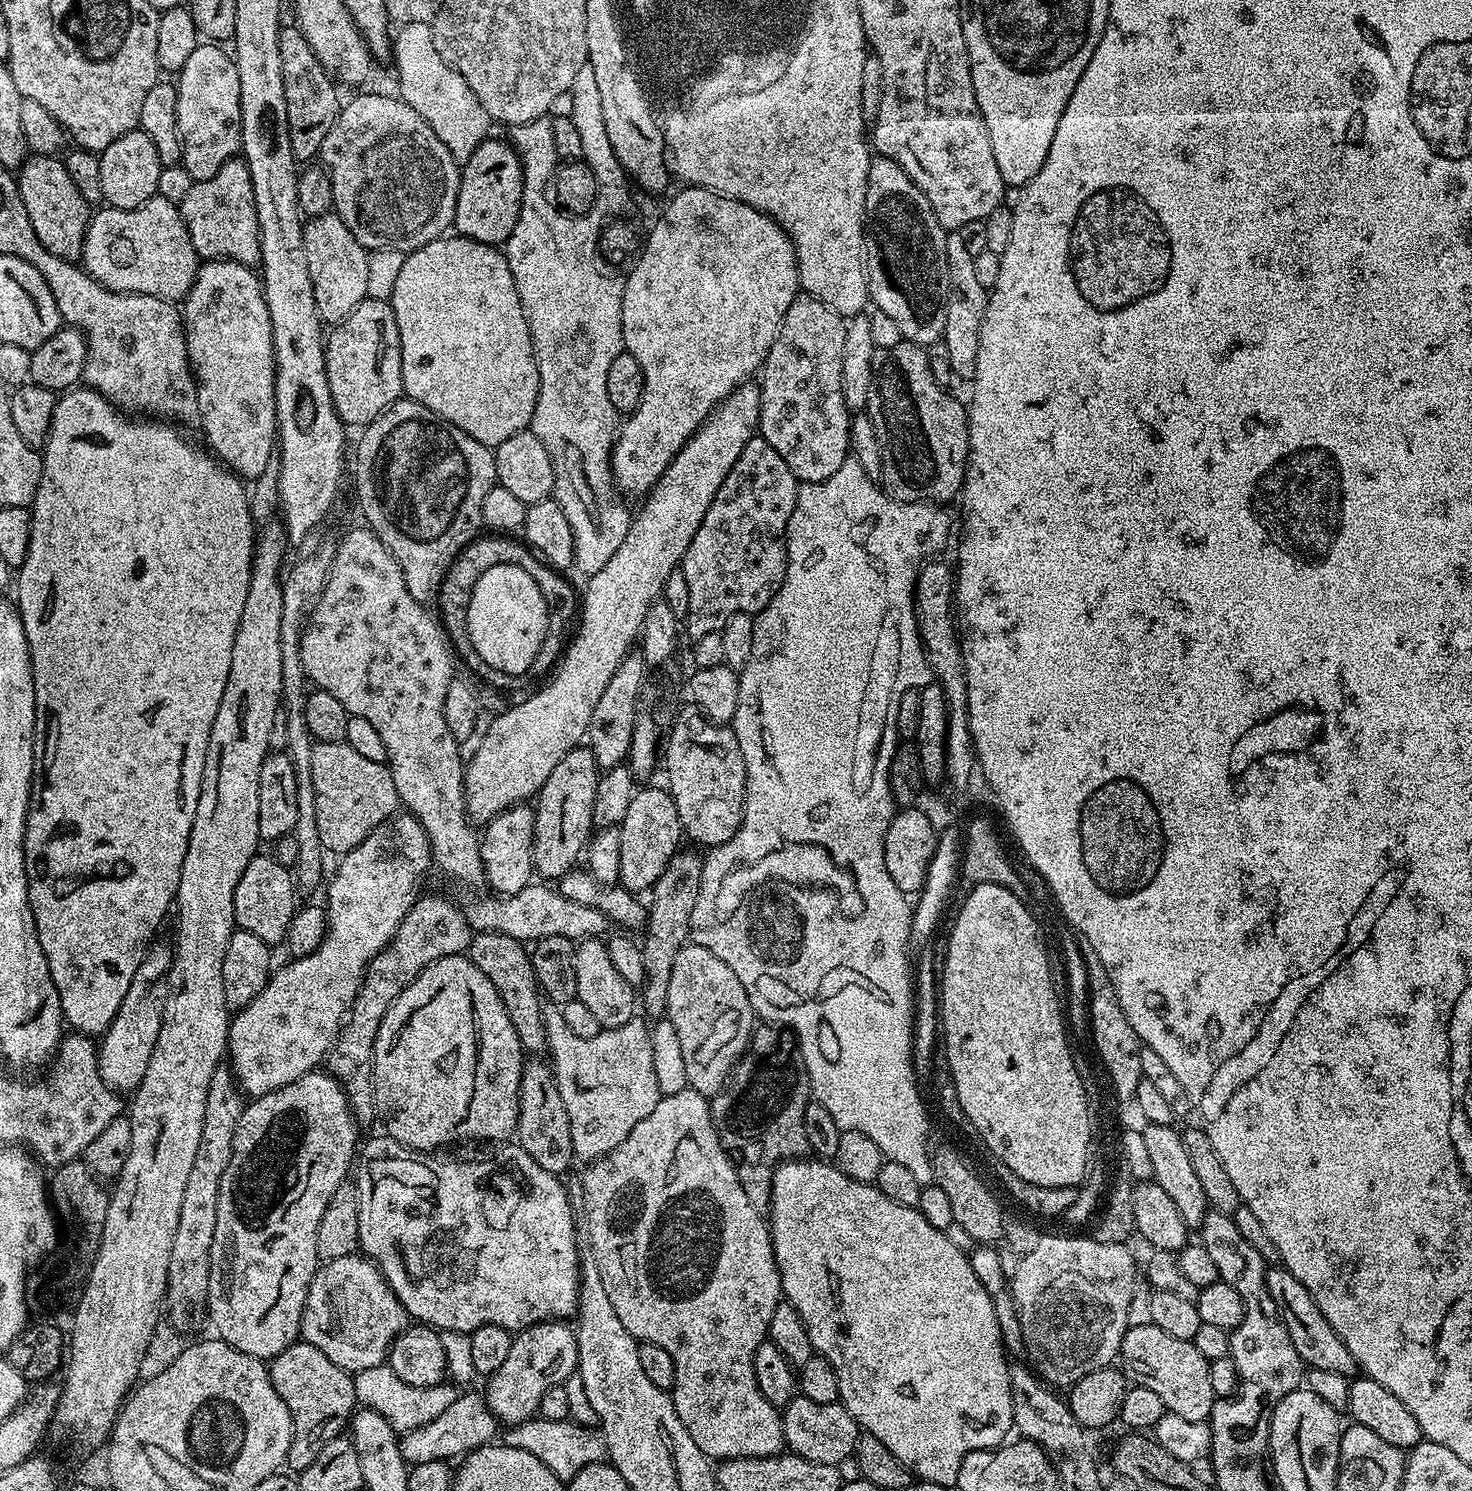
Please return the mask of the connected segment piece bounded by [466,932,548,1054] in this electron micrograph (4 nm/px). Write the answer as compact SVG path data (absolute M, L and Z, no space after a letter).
M478 932L473 935L466 955L474 962L474 966L478 966L478 970L482 970L482 974L490 978L490 982L494 982L494 990L498 990L506 1006L506 1014L510 1014L510 1022L514 1022L514 1030L525 1053L543 1053L548 1047L544 1025L544 1004L529 949L521 941L506 934Z

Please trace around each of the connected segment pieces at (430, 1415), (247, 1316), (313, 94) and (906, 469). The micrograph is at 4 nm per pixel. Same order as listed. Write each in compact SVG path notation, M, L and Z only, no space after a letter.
M387 1363L355 1373L352 1381L357 1405L376 1411L397 1434L413 1432L426 1422L434 1422L434 1418L438 1418L438 1414L442 1414L442 1410L446 1410L446 1406L450 1406L458 1394L457 1389L448 1382L438 1386L410 1386L410 1382L402 1382L402 1378L398 1378Z
M313 1070L307 1072L302 1078L298 1078L294 1082L290 1082L281 1088L275 1088L273 1092L267 1092L264 1096L257 1096L245 1107L244 1112L240 1115L238 1126L234 1130L234 1146L230 1154L230 1166L226 1166L226 1174L222 1174L222 1186L218 1194L218 1226L214 1226L214 1246L210 1250L210 1286L208 1287L208 1306L206 1309L207 1319L212 1319L212 1324L216 1327L215 1335L219 1339L224 1340L230 1346L234 1346L234 1350L242 1350L242 1354L250 1354L259 1360L270 1362L278 1354L282 1354L282 1350L289 1348L291 1344L297 1343L301 1339L300 1323L302 1322L302 1314L306 1306L306 1294L310 1290L310 1282L314 1278L318 1267L316 1258L316 1239L318 1238L318 1222L322 1222L322 1213L326 1210L326 1206L330 1202L330 1198L334 1194L334 1190L338 1190L340 1184L345 1183L349 1179L348 1171L353 1171L354 1157L358 1152L358 1140L356 1144L356 1131L358 1125L356 1117L352 1115L352 1108L348 1105L348 1096L344 1093L344 1087L340 1084L339 1079L333 1076L328 1070Z
M295 26L281 27L280 53L282 54L282 86L286 90L286 114L288 115L290 142L297 161L308 162L304 160L310 159L311 156L313 159L319 153L326 134L330 134L330 126L334 126L336 115L342 107L342 100L336 97L337 85L334 83L333 77L329 76L322 66L322 62L318 62L314 50L310 50L310 42L306 42L306 38L300 33L299 28Z
M902 342L893 348L878 348L872 359L872 377L870 378L870 398L866 409L868 417L874 422L874 430L878 434L878 446L882 454L882 470L879 483L885 493L893 500L901 500L904 504L939 504L947 505L947 500L952 500L961 495L964 487L964 470L968 463L968 408L959 404L948 392L935 381L930 370L925 349L919 344Z

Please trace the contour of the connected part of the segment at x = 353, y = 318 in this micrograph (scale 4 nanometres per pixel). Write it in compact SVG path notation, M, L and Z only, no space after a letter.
M363 300L354 310L354 314L350 314L350 318L335 325L324 341L324 365L334 410L345 426L373 424L395 400L401 399L404 392L402 346L398 334L398 318L394 318L391 303L386 300Z

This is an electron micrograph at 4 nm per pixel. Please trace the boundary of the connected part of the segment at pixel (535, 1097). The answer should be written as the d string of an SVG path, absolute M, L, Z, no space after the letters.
M532 1058L525 1063L520 1083L520 1109L518 1110L518 1122L514 1133L515 1139L521 1148L530 1154L530 1158L538 1163L548 1173L563 1175L564 1170L573 1163L573 1143L570 1137L570 1118L566 1118L566 1106L562 1106L562 1094L558 1094L556 1077L552 1075L552 1069L540 1058Z

